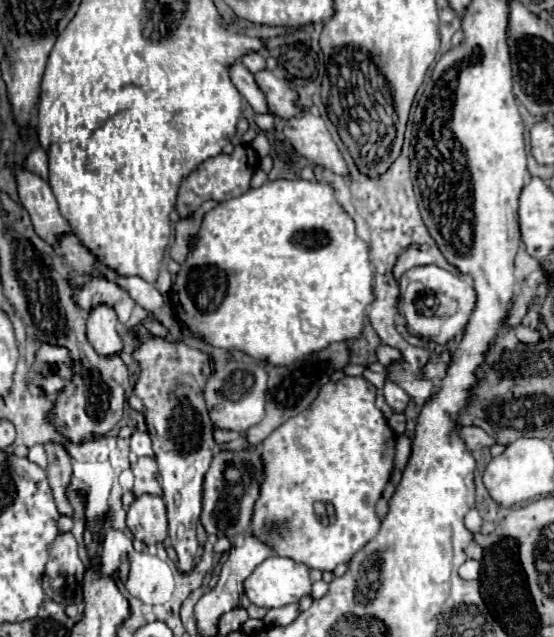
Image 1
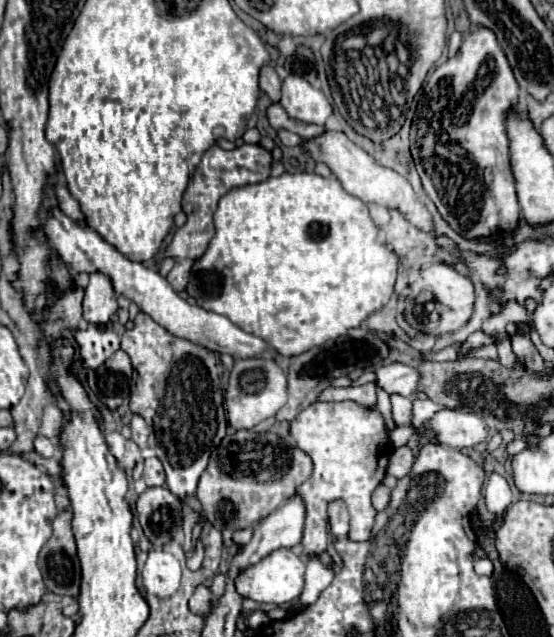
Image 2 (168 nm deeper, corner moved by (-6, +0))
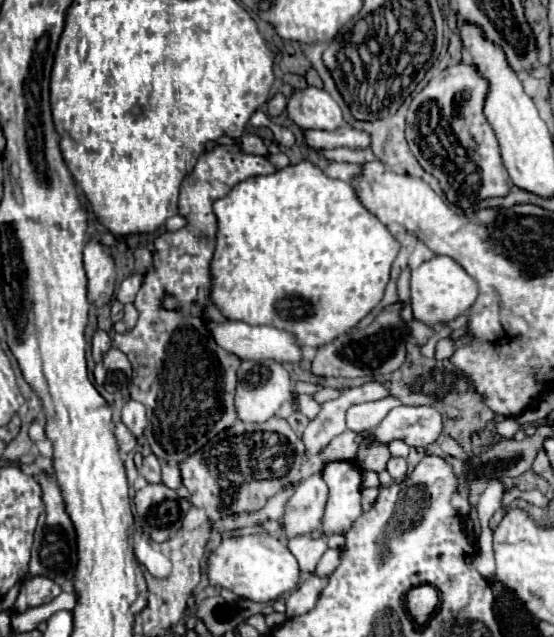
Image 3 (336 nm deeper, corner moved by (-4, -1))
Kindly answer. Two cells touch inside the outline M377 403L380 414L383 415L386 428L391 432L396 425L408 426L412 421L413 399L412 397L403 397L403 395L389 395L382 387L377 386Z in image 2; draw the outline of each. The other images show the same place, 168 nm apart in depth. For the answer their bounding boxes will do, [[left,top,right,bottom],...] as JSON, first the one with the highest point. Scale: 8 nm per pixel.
[[375,386,396,432],[391,393,412,426]]

